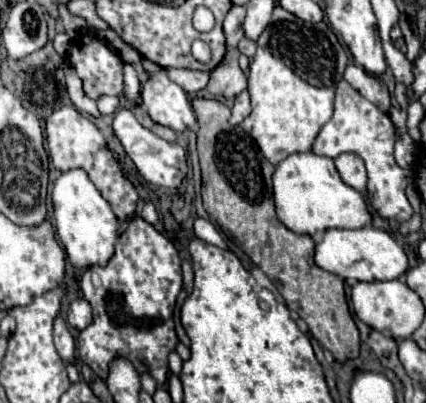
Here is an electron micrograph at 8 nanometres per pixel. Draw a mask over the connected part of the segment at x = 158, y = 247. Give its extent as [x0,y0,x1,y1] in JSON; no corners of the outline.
[78,216,182,386]

